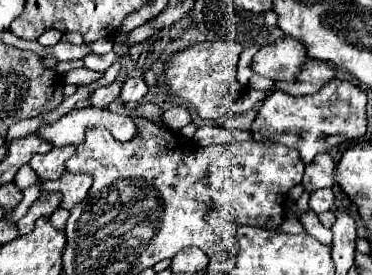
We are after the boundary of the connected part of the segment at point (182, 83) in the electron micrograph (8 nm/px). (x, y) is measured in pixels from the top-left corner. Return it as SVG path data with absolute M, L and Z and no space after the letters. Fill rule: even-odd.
M203 42L175 54L173 60L165 64L165 78L171 94L179 96L201 118L215 122L223 120L235 100L247 92L247 88L237 82L237 62L241 52L241 46L225 42Z

